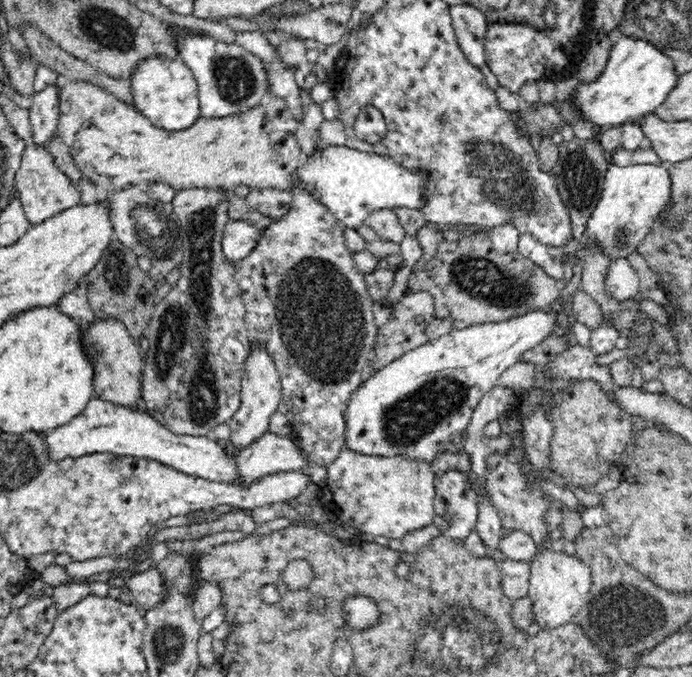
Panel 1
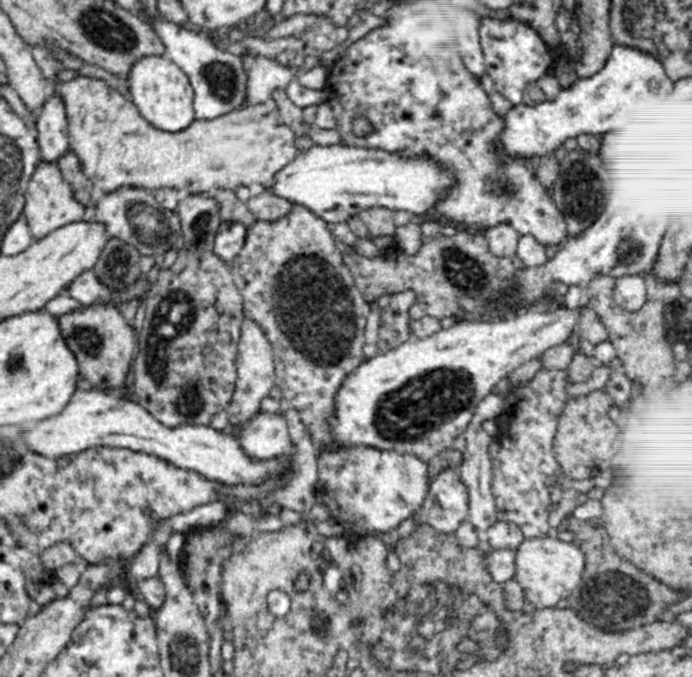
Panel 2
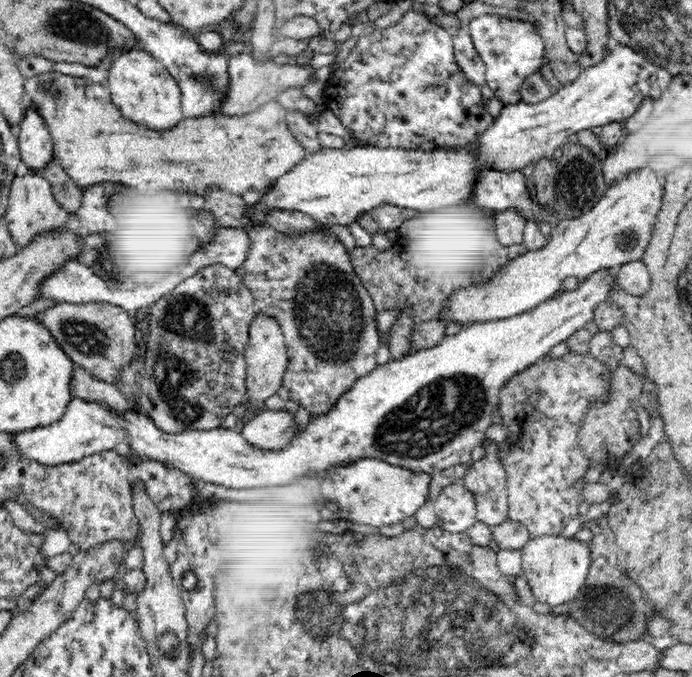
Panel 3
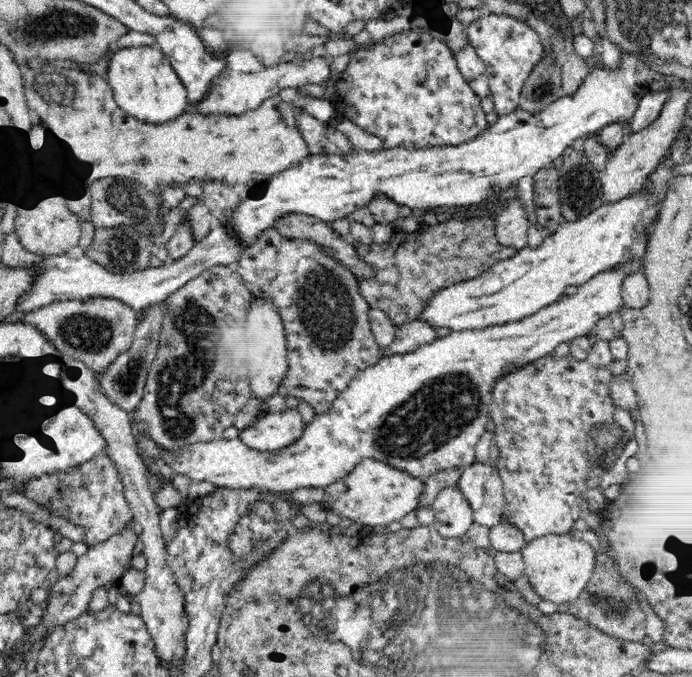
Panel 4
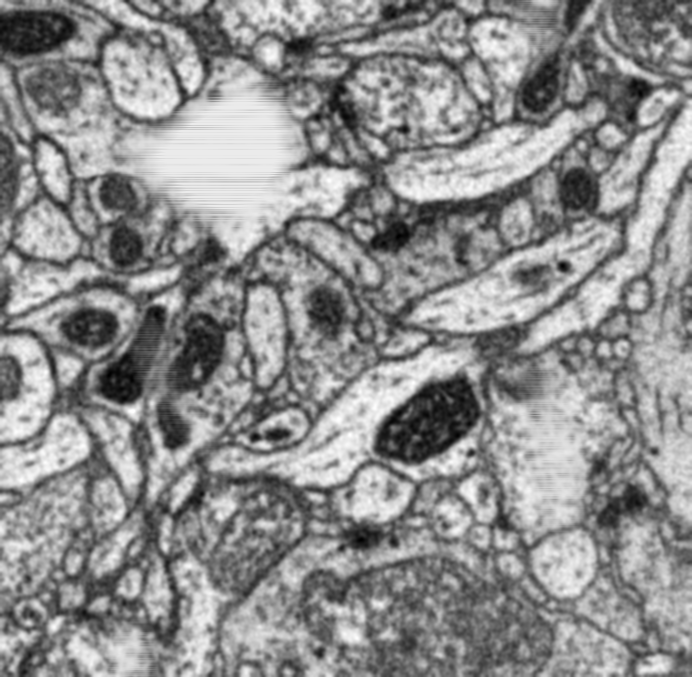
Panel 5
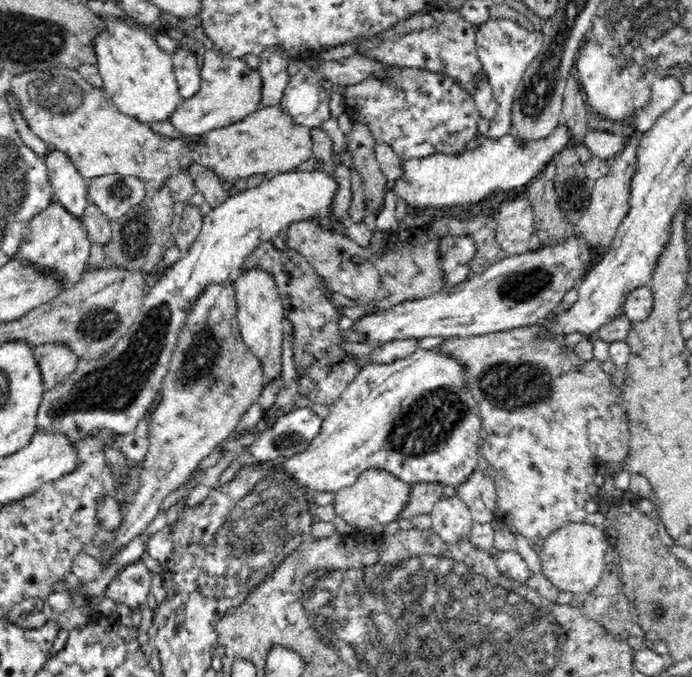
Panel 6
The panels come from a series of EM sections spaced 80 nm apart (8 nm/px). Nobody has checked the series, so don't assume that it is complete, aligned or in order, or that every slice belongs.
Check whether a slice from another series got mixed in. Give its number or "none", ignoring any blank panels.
none

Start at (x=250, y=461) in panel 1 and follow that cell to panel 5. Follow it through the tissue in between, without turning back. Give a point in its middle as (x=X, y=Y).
(x=284, y=427)

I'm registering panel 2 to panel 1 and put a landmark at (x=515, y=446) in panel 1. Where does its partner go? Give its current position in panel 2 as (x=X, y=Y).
(x=513, y=443)

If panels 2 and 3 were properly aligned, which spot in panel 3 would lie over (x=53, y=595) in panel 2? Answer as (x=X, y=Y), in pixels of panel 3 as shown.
(x=39, y=586)

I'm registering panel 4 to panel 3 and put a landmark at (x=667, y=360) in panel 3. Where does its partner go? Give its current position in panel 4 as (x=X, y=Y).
(x=659, y=373)

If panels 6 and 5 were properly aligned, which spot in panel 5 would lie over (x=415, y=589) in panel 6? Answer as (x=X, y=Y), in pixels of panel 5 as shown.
(x=415, y=588)

